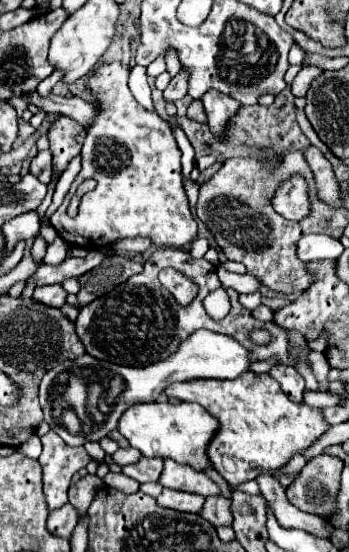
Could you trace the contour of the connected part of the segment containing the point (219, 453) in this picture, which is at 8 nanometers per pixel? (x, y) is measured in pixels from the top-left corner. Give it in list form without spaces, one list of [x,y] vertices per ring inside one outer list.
[[[248,371],[232,381],[174,381],[174,385],[168,385],[164,393],[180,401],[194,401],[218,419],[218,433],[210,439],[206,455],[210,457],[212,467],[234,487],[256,479],[264,469],[276,471],[286,465],[292,453],[302,453],[328,429],[318,409],[290,401],[278,381],[268,373]]]

